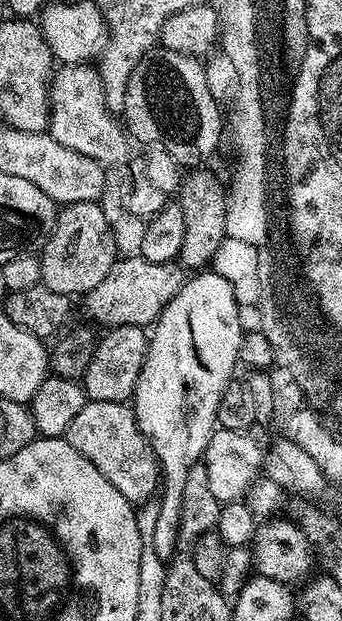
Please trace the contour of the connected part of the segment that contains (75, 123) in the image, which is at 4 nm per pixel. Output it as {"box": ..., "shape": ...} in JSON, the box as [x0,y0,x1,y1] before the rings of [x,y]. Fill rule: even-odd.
{"box":[47,63,130,168],"shape":[[[90,63],[64,64],[56,67],[47,97],[51,103],[49,131],[53,139],[57,142],[80,140],[84,145],[85,156],[93,158],[105,168],[109,168],[111,164],[128,161],[130,139],[120,117],[111,112],[105,102],[105,90],[101,90],[98,67]]]}

